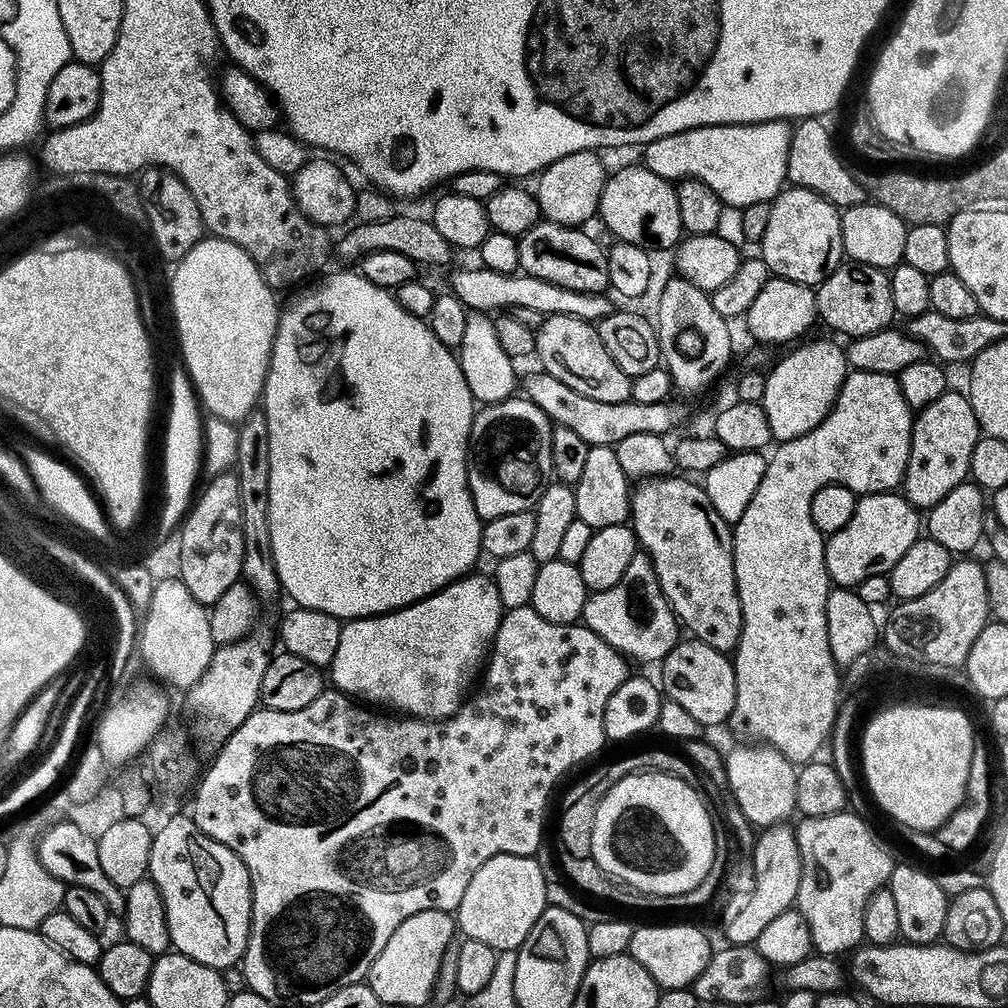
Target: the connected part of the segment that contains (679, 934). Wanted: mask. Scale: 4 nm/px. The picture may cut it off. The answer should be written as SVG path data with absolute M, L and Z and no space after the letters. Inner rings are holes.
M644 924L633 927L627 955L633 956L661 989L688 988L706 970L714 944L692 924Z

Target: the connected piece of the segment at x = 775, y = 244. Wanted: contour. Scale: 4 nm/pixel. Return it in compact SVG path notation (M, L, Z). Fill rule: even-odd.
M799 186L785 187L771 201L771 206L766 234L758 241L759 259L766 262L773 277L819 286L838 267L844 256L841 209L824 196Z

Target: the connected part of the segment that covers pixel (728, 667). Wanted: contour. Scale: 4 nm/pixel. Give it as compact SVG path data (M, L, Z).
M695 638L681 639L672 645L670 654L659 661L659 687L669 700L678 702L682 710L698 718L701 726L720 724L729 719L736 705L736 666L729 653L719 652Z

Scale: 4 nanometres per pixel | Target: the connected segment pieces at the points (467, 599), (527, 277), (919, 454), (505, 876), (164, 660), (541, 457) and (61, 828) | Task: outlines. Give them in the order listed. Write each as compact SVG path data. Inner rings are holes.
M476 575L461 576L432 596L394 612L384 612L381 616L359 616L357 620L347 621L341 627L338 651L334 653L330 665L331 683L333 680L336 683L333 685L339 691L357 701L372 706L389 704L392 707L389 709L400 714L434 720L453 716L464 703L466 693L473 687L506 611L495 579L491 575Z
M475 266L476 268L460 268L452 276L451 295L460 299L465 309L482 313L491 313L491 308L502 310L520 310L525 308L528 312L551 314L554 312L570 314L579 320L599 322L608 315L607 295L595 292L575 292L554 286L542 278L534 278L528 272L499 272L493 268Z
M946 390L934 402L915 413L912 421L912 441L908 451L908 465L902 481L902 495L918 510L934 507L954 486L969 479L971 454L982 437L976 415L963 391Z
M498 854L470 878L466 894L454 913L455 923L469 940L486 942L497 953L511 952L524 943L534 922L549 907L548 880L536 856Z
M162 578L155 581L153 597L144 616L143 626L138 632L138 652L144 655L144 664L149 668L151 675L155 677L161 685L169 686L173 684L176 688L187 690L193 688L206 674L206 666L210 666L212 655L216 653L217 642L212 636L208 612L205 605L198 603L186 590L186 586L179 578L164 581ZM164 595L168 595L168 604L176 608L180 604L180 609L175 612L172 608L164 605ZM177 620L176 628L170 625Z
M520 394L495 404L484 404L480 409L473 415L472 430L468 433L468 489L472 492L476 512L481 521L486 521L535 509L546 481L553 475L552 421L533 400Z
M70 820L55 821L39 837L37 851L44 867L64 884L73 887L92 889L107 904L111 915L125 913L126 894L110 881L99 861L97 839L86 832L80 825Z

